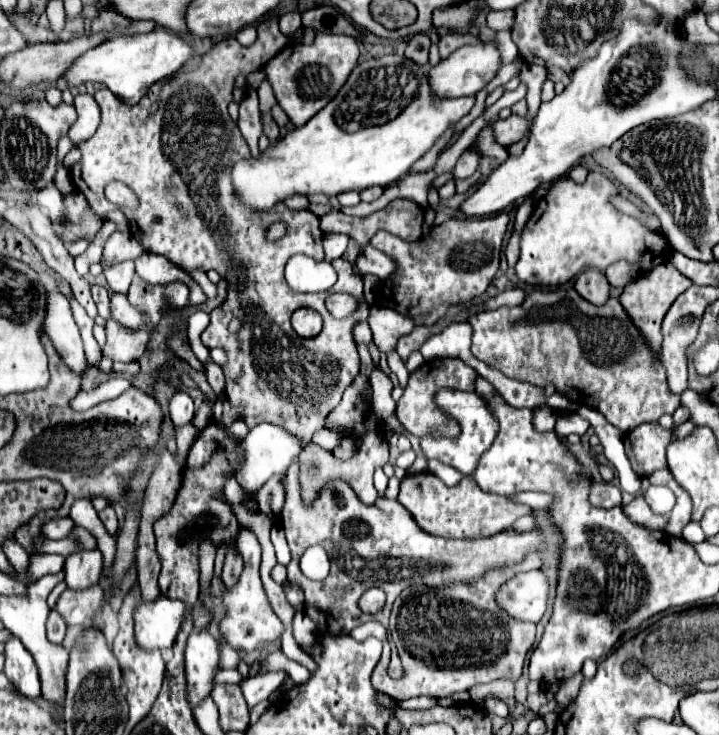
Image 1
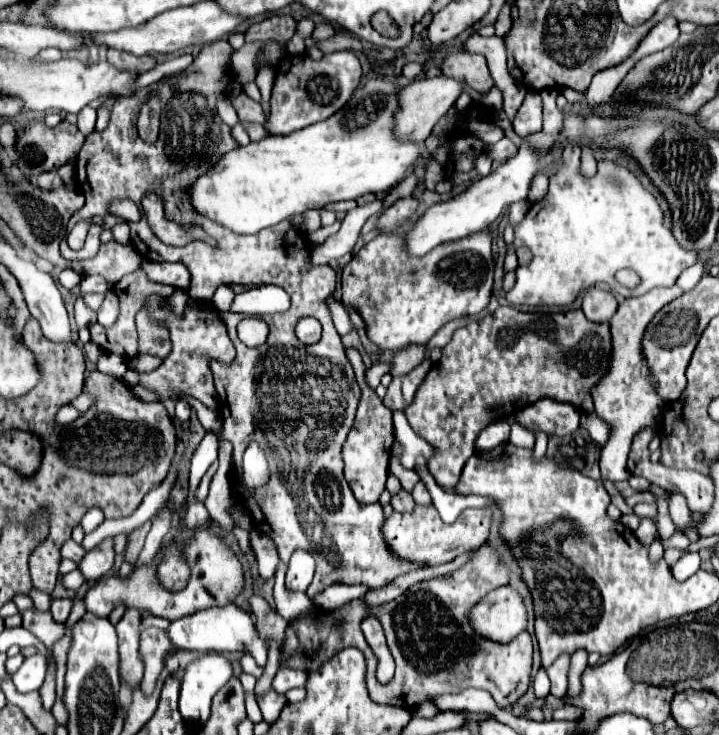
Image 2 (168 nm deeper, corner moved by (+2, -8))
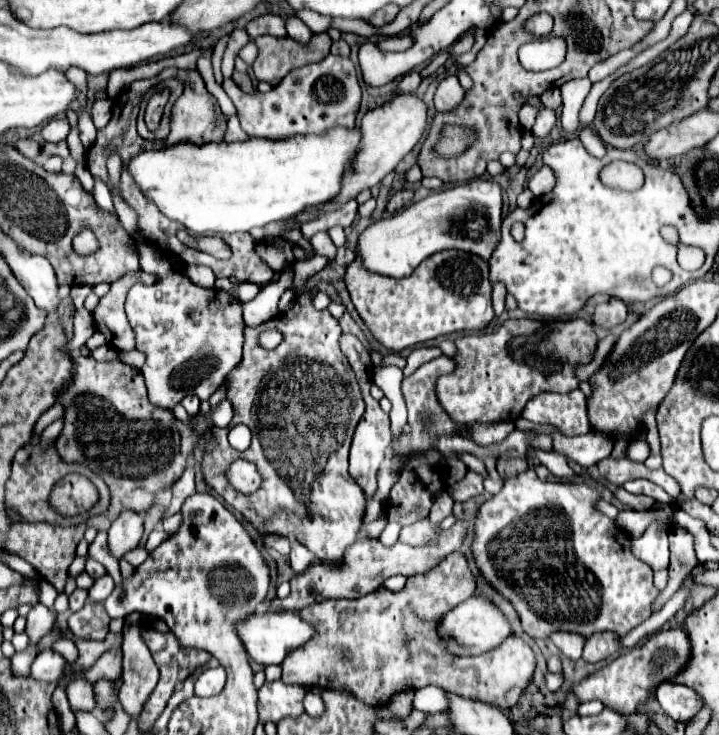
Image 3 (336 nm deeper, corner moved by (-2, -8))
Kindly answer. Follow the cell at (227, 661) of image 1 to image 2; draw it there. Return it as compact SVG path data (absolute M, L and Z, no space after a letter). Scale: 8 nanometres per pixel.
M244 654L242 660L240 660L240 664L242 664L242 670L244 670L246 674L252 674L256 680L258 680L258 678L262 676L262 672L264 672L264 668L260 668L250 654Z

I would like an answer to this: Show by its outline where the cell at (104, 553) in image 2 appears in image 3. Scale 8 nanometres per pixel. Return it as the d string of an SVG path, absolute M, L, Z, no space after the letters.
M124 512L108 530L108 546L114 558L122 558L126 552L138 546L142 538L142 518L136 512Z

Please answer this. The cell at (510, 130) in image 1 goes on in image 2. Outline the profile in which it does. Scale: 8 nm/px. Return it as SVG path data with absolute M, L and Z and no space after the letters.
M528 92L516 118L514 118L514 128L518 136L528 136L534 132L542 130L542 100L538 92Z

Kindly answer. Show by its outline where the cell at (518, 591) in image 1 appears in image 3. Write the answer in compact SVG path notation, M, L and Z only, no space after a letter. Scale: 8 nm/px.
M476 594L444 616L440 636L446 640L448 650L452 650L452 654L476 656L498 648L508 636L512 636L512 624L510 618L494 602L490 602L486 594Z

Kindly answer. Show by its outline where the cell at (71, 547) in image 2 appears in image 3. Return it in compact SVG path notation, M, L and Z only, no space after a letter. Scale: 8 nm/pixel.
M86 554L86 572L88 572L92 578L100 578L100 576L106 574L106 568L104 568L100 562L96 562L90 554Z

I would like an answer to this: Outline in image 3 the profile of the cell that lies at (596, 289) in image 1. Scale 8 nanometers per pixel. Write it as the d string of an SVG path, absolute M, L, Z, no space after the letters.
M610 298L608 302L604 304L598 304L594 308L594 314L592 314L592 324L598 326L598 328L604 328L604 330L610 330L618 324L622 324L628 316L628 308L622 300L618 298Z

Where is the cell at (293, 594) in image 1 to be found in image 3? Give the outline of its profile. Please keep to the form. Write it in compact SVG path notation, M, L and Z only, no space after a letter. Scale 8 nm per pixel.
M290 538L290 542L292 542L292 552L290 552L292 572L294 572L294 574L302 574L302 572L306 572L306 570L312 566L314 556L306 550L306 546L298 544L294 538Z

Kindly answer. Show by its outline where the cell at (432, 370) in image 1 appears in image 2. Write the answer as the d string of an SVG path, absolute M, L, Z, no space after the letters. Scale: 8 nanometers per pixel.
M500 306L494 314L456 330L448 346L444 346L440 362L432 366L426 380L418 388L414 402L406 408L406 418L412 430L436 448L436 454L428 460L428 470L438 486L444 490L454 490L462 474L462 466L474 454L474 440L480 430L492 422L514 416L518 410L522 410L520 406L528 406L540 398L552 398L558 402L570 402L580 412L594 410L590 388L608 370L610 352L610 326L586 320L582 310L540 314L518 312L512 306Z

